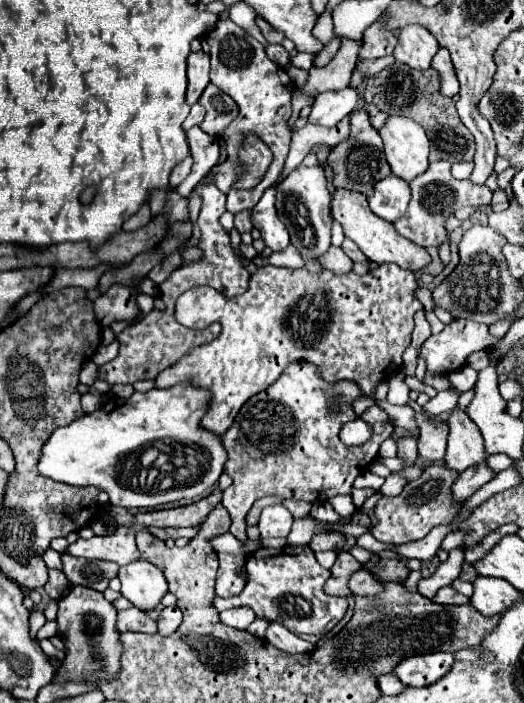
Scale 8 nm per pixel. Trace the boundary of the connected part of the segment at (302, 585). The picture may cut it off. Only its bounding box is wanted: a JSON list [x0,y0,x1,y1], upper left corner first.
[213,545,347,643]

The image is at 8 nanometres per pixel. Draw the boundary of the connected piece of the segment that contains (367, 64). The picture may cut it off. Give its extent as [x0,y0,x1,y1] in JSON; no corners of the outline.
[355,57,393,75]

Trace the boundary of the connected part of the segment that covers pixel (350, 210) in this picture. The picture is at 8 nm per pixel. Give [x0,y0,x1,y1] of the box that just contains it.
[333,189,431,271]

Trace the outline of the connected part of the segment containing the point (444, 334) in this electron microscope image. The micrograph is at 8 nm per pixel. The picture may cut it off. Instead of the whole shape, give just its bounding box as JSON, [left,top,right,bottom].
[419,319,499,375]

